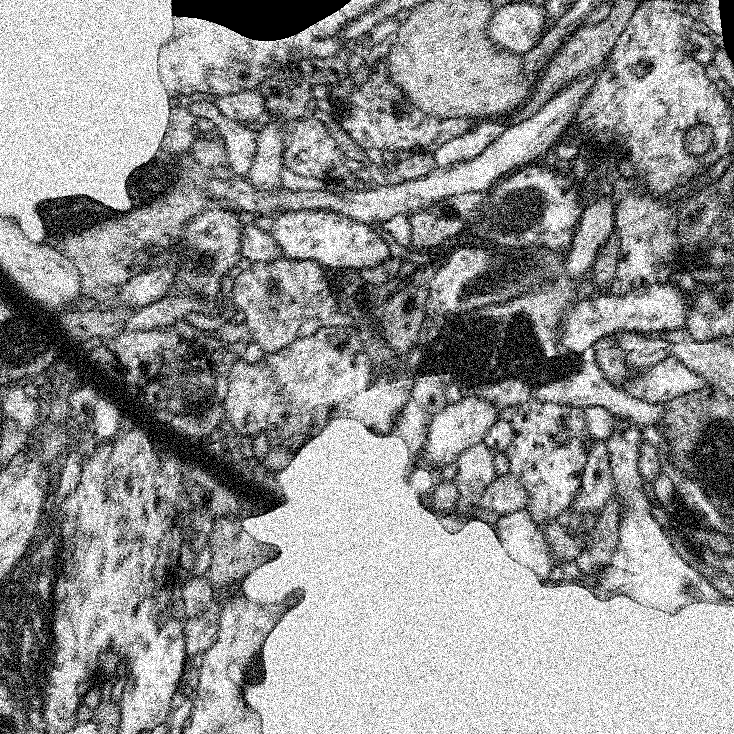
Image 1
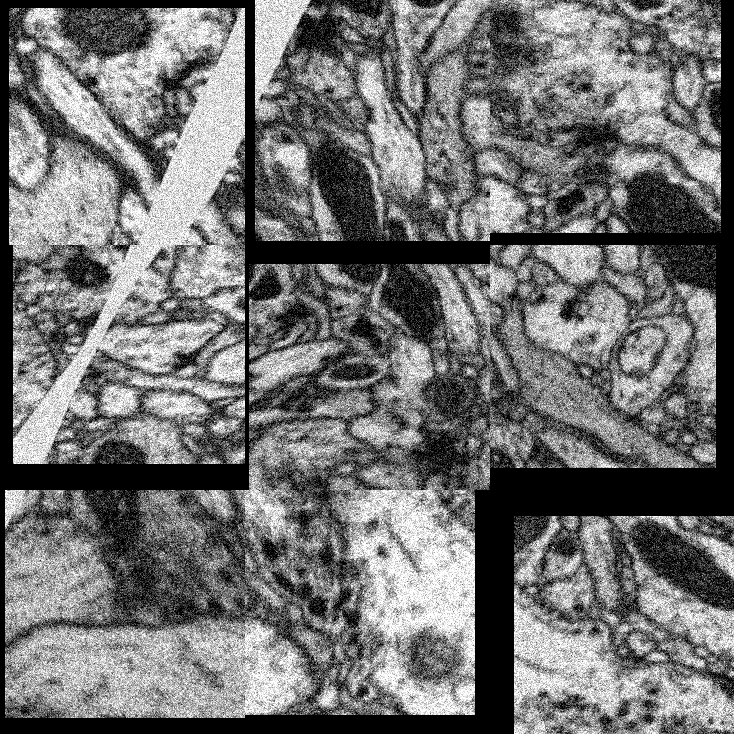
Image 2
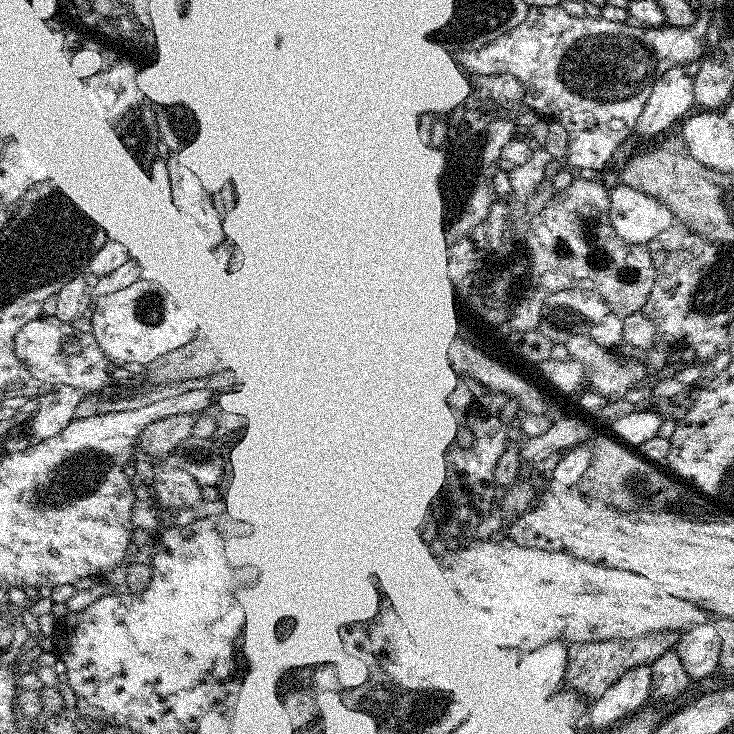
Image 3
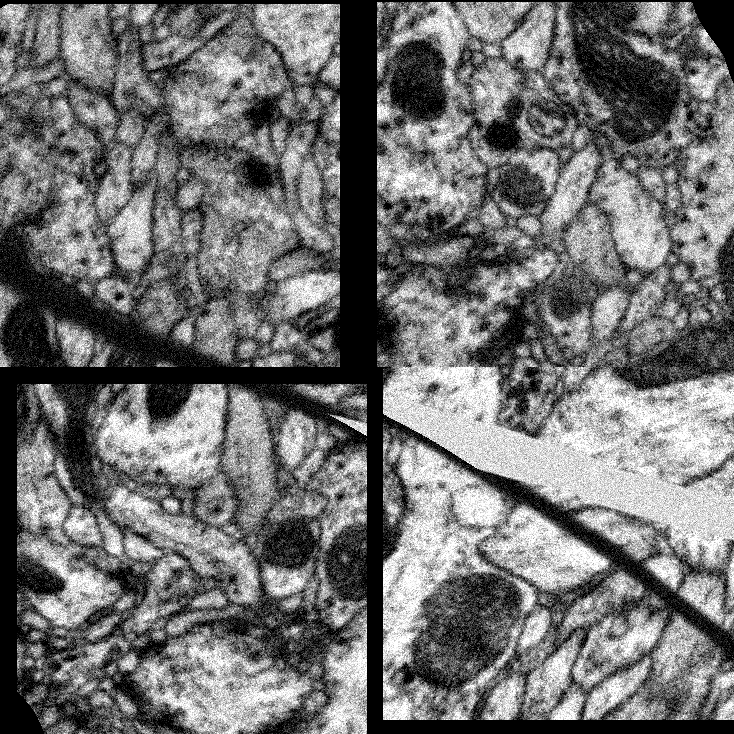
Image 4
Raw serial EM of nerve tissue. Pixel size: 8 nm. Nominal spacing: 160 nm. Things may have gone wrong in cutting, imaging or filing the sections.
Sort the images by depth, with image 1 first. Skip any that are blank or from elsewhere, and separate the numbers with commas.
1, 2, 3, 4

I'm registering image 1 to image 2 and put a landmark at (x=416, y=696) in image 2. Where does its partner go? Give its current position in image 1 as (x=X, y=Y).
(x=81, y=420)

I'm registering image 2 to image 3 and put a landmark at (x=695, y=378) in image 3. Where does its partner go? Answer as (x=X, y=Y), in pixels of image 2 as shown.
(x=62, y=342)

